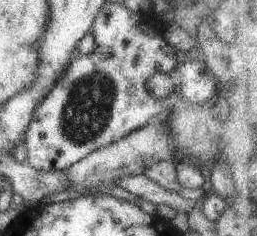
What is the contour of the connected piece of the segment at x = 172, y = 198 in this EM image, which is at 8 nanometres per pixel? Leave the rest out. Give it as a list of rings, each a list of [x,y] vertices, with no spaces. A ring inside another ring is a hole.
[[[143,173],[138,175],[127,175],[115,179],[114,184],[119,188],[125,189],[129,194],[135,194],[139,198],[143,198],[152,202],[154,205],[165,204],[169,208],[173,208],[176,213],[188,214],[198,202],[191,199],[184,199],[178,193],[165,190],[157,184],[153,184]]]

